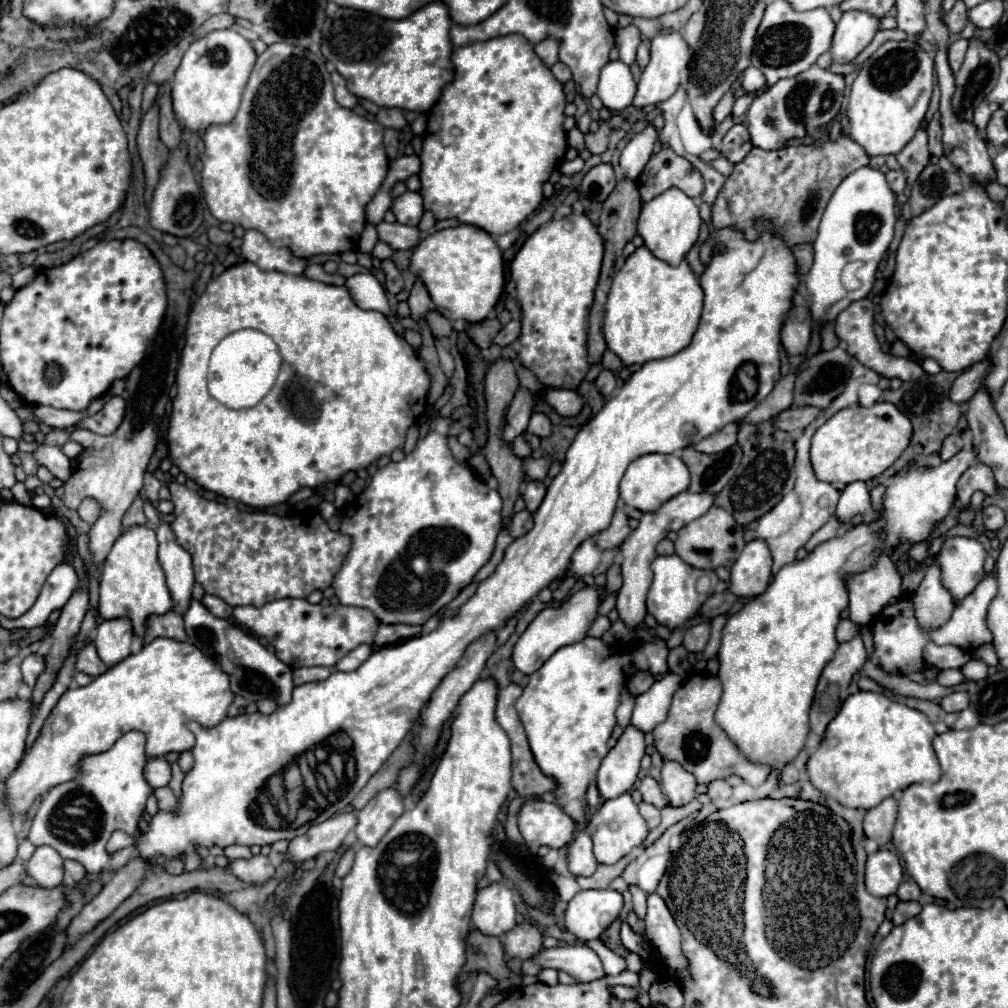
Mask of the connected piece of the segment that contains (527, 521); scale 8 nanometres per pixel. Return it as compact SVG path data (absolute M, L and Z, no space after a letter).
M523 510L523 512L515 512L515 514L513 514L511 528L509 528L509 532L511 532L513 538L523 536L523 534L529 532L531 528L533 528L533 514L531 514L531 512Z

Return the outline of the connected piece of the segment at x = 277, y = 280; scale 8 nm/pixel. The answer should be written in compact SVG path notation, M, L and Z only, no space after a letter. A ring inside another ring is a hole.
M241 262L241 264L227 268L223 274L213 276L207 282L205 292L197 298L197 302L191 308L187 330L185 330L185 346L181 350L181 360L179 360L179 370L177 370L177 396L173 400L173 412L171 412L169 434L167 434L167 438L169 438L169 458L179 466L181 472L185 472L191 480L195 480L205 490L211 490L211 492L225 496L225 498L239 500L239 502L253 506L253 508L269 508L269 506L285 502L299 488L305 488L305 486L317 488L317 486L325 484L327 480L337 482L345 472L367 468L371 462L379 460L381 456L389 456L395 448L403 446L407 428L425 410L425 398L427 398L427 392L429 392L429 384L431 384L431 380L429 380L429 374L425 370L425 364L419 356L415 356L413 348L403 338L399 338L395 334L395 330L391 328L391 324L387 322L387 318L381 312L359 308L345 286L331 286L331 284L323 284L319 280L311 280L311 278L305 278L305 276L287 276L287 274L281 274L281 272L265 272L253 262ZM245 328L259 330L259 332L273 338L273 342L277 344L279 354L283 358L281 378L275 380L275 386L269 390L269 394L257 406L233 410L233 408L227 408L225 404L221 404L219 400L215 400L209 394L209 388L207 388L209 356L211 356L213 348L227 334L233 334L233 332L245 330Z

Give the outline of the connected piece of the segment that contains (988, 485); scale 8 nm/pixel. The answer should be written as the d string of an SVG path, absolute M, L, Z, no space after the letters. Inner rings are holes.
M981 462L969 466L963 476L957 482L957 498L955 506L957 508L967 508L973 492L981 490L985 496L995 496L997 494L997 484L993 478L993 470Z

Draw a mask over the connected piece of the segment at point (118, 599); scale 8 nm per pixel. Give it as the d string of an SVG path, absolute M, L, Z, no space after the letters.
M133 524L115 540L99 580L99 614L103 620L131 618L137 636L145 634L145 618L151 614L165 614L175 608L171 592L165 584L165 574L157 560L155 530Z

